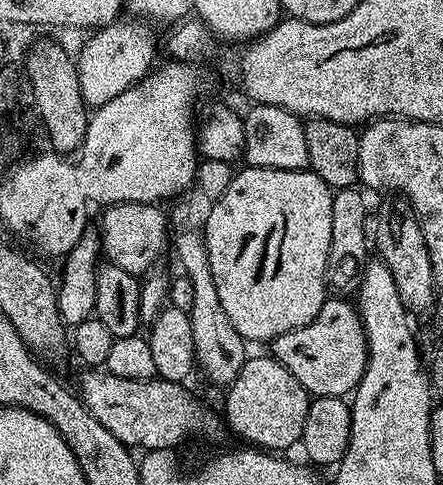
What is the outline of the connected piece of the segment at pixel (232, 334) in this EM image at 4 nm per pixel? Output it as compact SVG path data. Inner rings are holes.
M180 203L171 211L171 251L172 254L177 254L177 259L181 262L180 270L187 277L187 281L191 281L195 292L189 316L195 336L197 367L211 382L218 383L221 389L225 389L235 381L235 377L239 377L239 369L243 369L247 358L247 341L241 336L239 329L231 325L231 317L227 317L227 312L219 301L219 293L215 290L215 277L211 277L211 261L207 261L202 212L197 212L189 203Z

